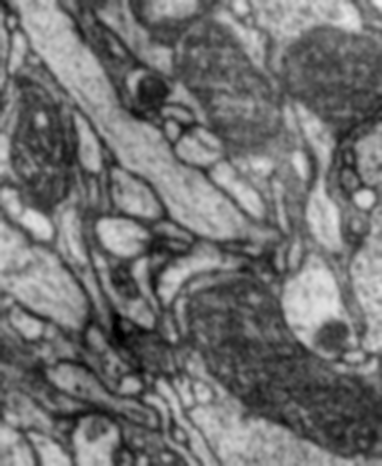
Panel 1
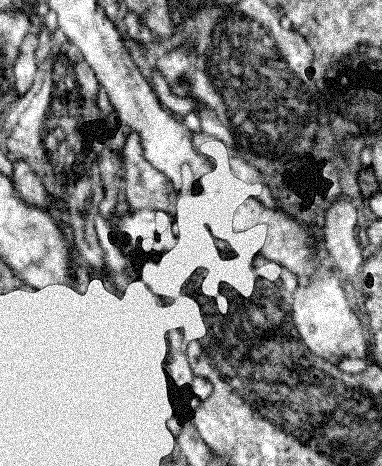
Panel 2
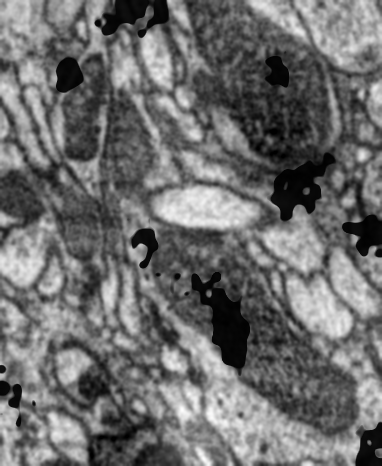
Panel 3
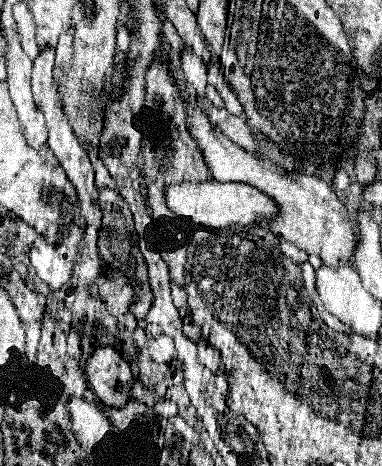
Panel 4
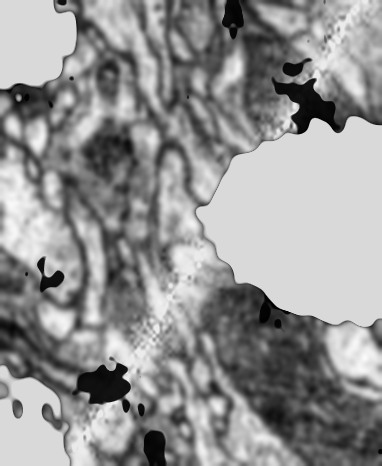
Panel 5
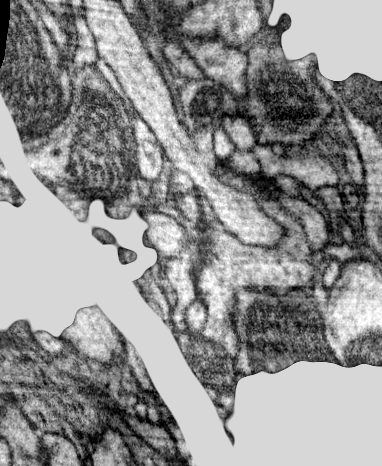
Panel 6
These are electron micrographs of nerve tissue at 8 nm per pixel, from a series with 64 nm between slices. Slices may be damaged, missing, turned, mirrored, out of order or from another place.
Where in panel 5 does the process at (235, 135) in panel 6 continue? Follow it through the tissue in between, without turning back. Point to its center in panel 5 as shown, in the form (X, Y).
(199, 110)

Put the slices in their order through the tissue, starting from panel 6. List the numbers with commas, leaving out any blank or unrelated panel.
6, 1, 2, 5, 4, 3

